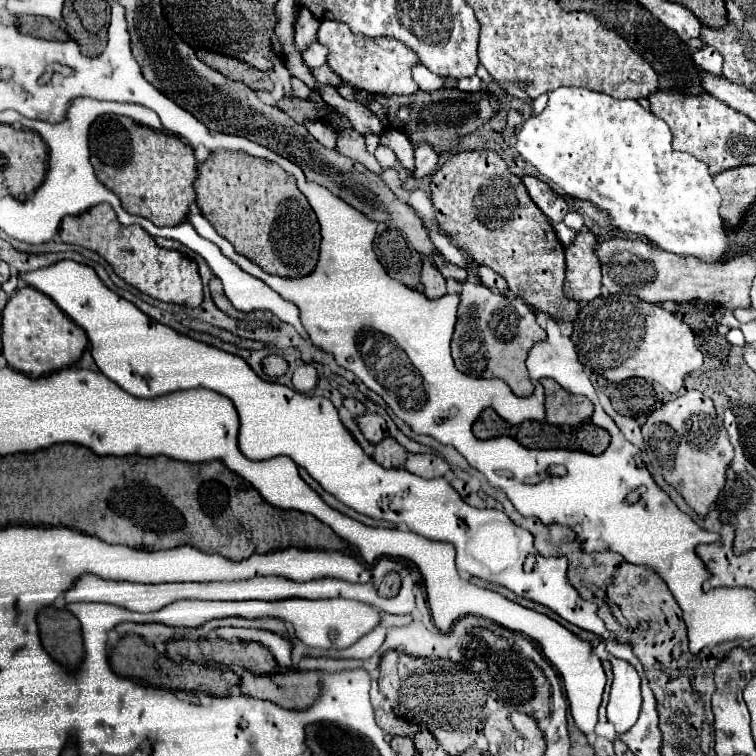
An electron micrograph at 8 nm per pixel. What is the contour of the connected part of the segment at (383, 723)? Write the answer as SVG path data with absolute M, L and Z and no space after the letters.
M381 710L381 714L375 714L377 724L387 732L387 734L399 734L399 736L413 736L419 732L419 726L413 722L405 722L403 718L395 716L391 718L391 712Z

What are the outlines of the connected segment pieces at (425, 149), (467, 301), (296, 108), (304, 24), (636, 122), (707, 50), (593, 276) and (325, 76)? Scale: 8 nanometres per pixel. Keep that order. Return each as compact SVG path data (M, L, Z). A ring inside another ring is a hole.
M419 142L415 148L415 176L423 178L427 174L431 174L437 166L439 154L433 150L433 146L429 142Z
M461 282L459 316L451 340L451 354L457 370L475 378L503 378L519 396L529 396L533 384L527 376L525 358L535 340L543 340L545 330L535 322L535 314L521 298L495 294L475 282Z
M311 90L311 96L307 100L301 100L301 98L281 98L277 102L277 108L287 112L295 122L305 124L305 120L313 120L313 122L321 120L321 122L325 122L325 118L319 112L323 108L327 108L327 104L319 96L319 92Z
M303 8L297 22L295 22L295 44L301 52L307 50L307 46L311 42L315 42L317 28L319 28L319 20L315 20L315 16L311 16L311 12L307 12Z
M557 88L549 94L547 108L523 122L517 136L517 152L545 176L559 194L567 198L591 200L603 208L615 228L641 234L667 252L693 256L703 262L725 260L729 252L729 232L719 216L721 194L713 184L709 166L691 154L671 148L671 130L663 120L641 108L637 100L615 100L587 88Z
M705 46L705 48L701 48L699 52L693 54L693 60L699 66L699 70L703 70L707 74L713 74L713 76L721 76L723 56L719 54L719 50L715 50L711 46Z
M583 228L575 242L567 246L567 278L565 294L577 302L589 302L601 294L601 260L597 256L599 238Z
M311 70L311 74L315 76L315 80L317 80L319 84L325 84L325 86L339 88L339 84L343 82L333 70Z

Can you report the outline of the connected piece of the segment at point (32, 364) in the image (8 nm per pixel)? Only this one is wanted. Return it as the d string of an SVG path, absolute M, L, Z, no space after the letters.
M25 286L21 290L17 290L5 310L3 310L3 356L9 362L11 368L37 378L43 376L47 372L55 372L63 366L73 364L75 360L79 360L83 348L87 346L87 336L85 332L63 312L59 310L59 306L45 296L43 292Z

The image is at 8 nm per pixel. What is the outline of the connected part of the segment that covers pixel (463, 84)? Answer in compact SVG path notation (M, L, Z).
M471 76L471 78L461 78L459 82L457 82L457 88L459 90L465 90L465 92L477 92L479 88L483 88L485 84L477 78L477 76Z

